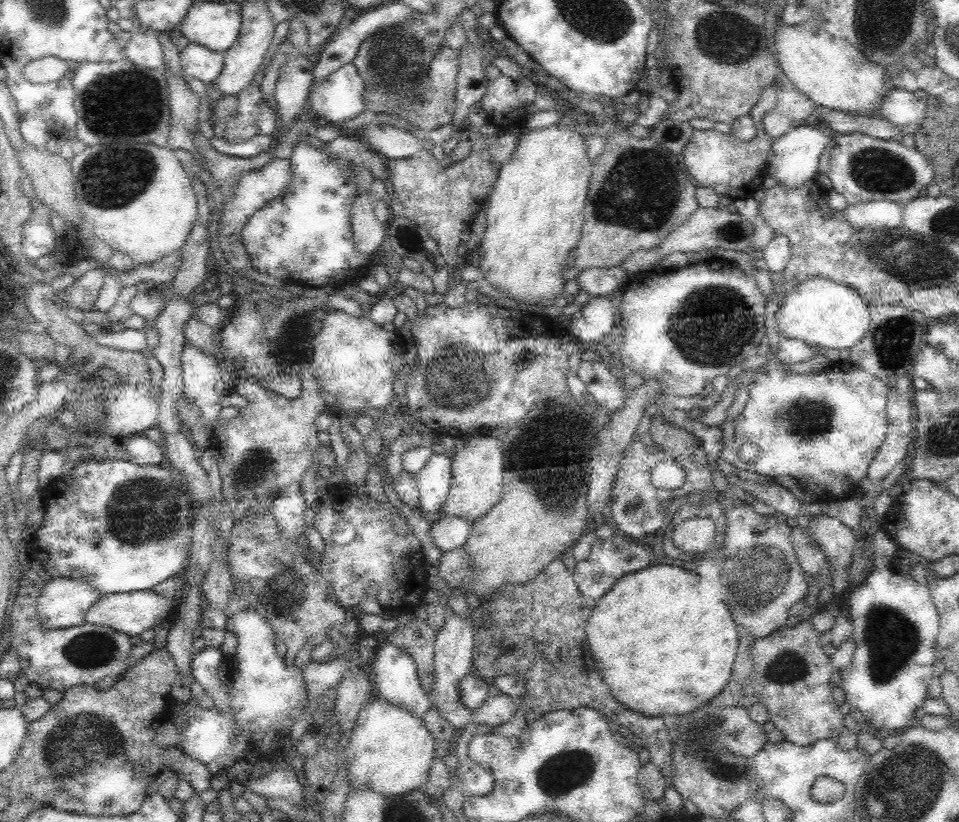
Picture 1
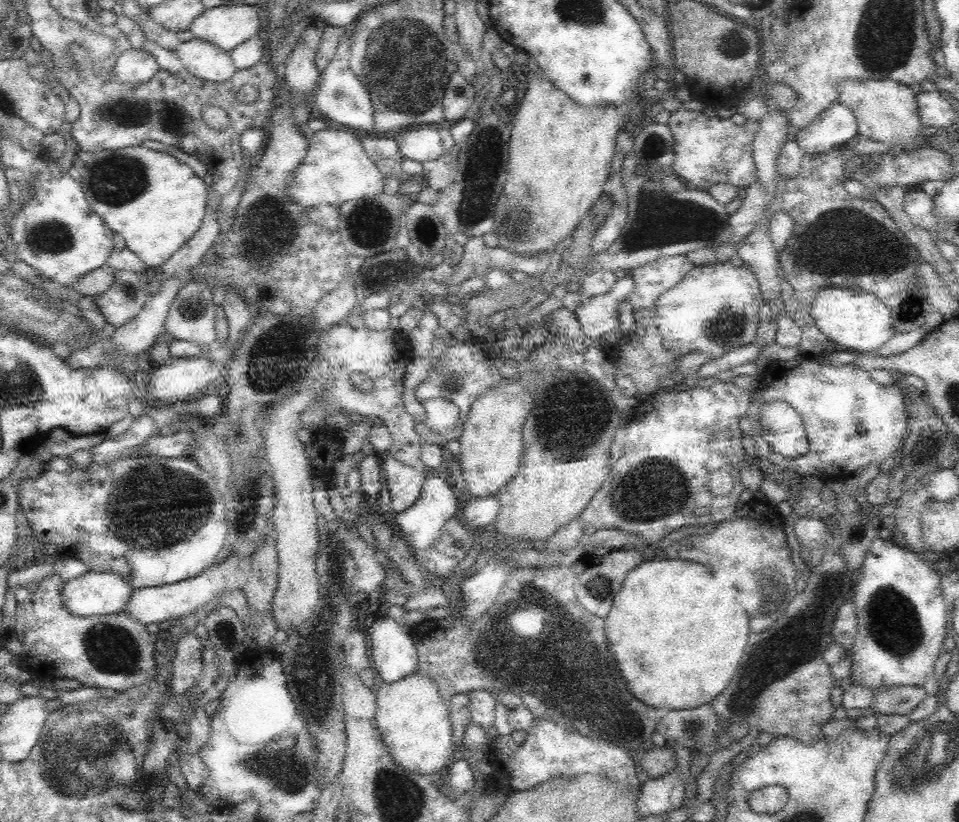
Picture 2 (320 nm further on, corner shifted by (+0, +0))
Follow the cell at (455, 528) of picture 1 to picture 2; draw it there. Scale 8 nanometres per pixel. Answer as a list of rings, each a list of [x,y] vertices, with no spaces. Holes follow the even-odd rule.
[[[494,496],[472,497],[460,510],[458,519],[472,532],[477,526],[492,527],[499,512],[498,499]]]

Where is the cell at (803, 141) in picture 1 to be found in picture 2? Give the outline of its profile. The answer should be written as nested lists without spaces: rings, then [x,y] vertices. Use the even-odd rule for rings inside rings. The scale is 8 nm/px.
[[[835,103],[830,109],[824,110],[810,125],[799,130],[796,142],[802,147],[804,154],[824,154],[836,147],[844,147],[845,142],[859,134],[852,110],[844,104]]]

